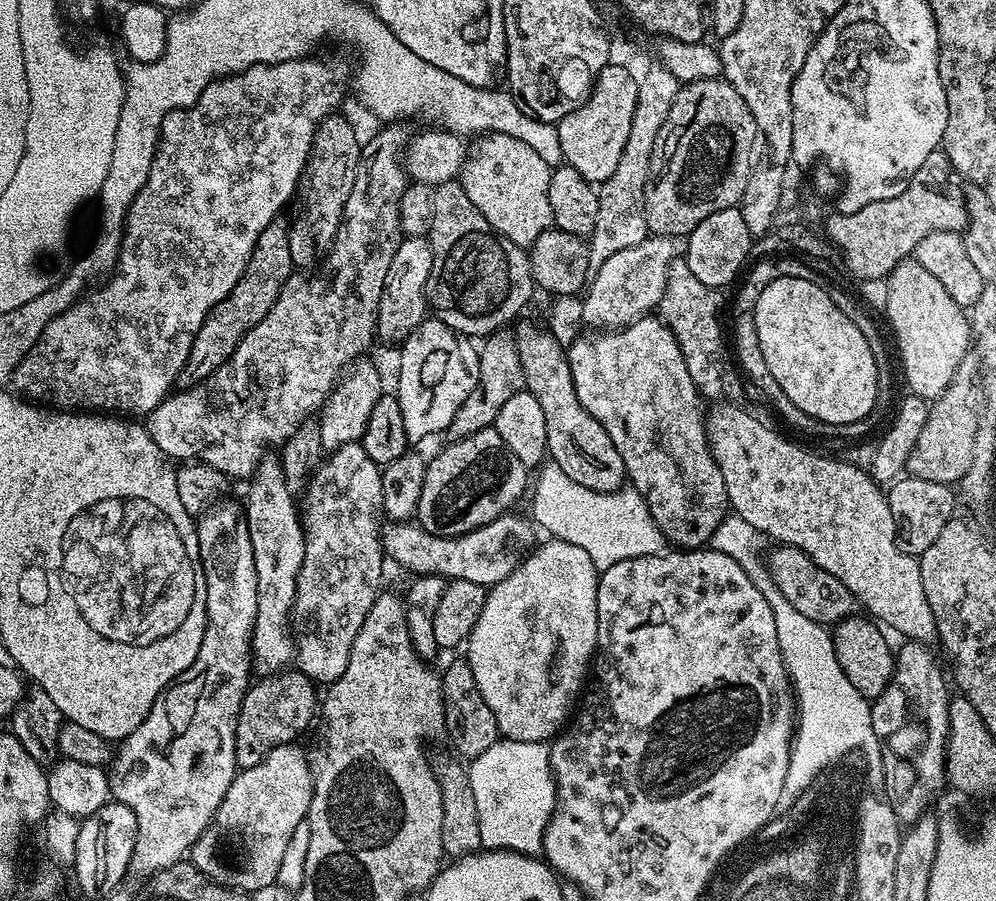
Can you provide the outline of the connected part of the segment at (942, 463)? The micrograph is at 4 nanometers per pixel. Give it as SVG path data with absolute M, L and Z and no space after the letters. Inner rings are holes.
M975 355L965 356L950 386L931 401L926 426L922 426L922 434L918 434L914 450L910 450L907 471L911 475L952 486L956 484L952 476L960 477L960 472L968 468L968 452L972 452L972 370L976 366Z

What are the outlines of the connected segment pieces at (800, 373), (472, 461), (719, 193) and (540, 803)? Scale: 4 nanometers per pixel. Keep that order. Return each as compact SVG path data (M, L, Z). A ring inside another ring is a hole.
M783 276L770 282L770 286L766 286L762 294L758 294L758 302L751 312L757 323L758 341L767 369L770 374L774 374L774 382L782 386L782 394L786 394L786 398L790 398L790 402L794 402L798 410L802 410L810 418L821 420L823 424L833 426L867 420L873 415L872 407L878 398L877 388L881 376L876 372L870 345L854 323L834 306L830 291L825 285L816 285L803 278Z
M495 427L483 428L478 434L447 446L428 460L422 498L418 498L415 519L430 534L458 537L473 532L515 509L512 507L519 502L520 495L529 491L529 468L510 454Z
M713 78L703 85L708 96L700 96L701 85L694 83L687 85L686 91L678 94L678 102L690 102L698 108L692 126L686 132L686 140L680 142L676 156L670 162L650 162L650 166L666 168L666 176L662 178L658 190L650 194L650 200L644 200L644 217L649 233L654 236L669 238L686 238L702 222L702 218L710 218L718 210L735 208L739 205L742 194L740 188L746 190L744 176L750 178L754 167L752 147L758 144L758 133L754 114L750 114L750 106L742 102L742 94L734 90L723 78ZM722 124L722 132L728 132L726 146L734 146L732 162L718 182L718 130Z
M496 740L490 750L471 757L467 772L474 790L478 827L485 849L521 852L539 857L544 850L544 831L556 805L549 745L517 740Z

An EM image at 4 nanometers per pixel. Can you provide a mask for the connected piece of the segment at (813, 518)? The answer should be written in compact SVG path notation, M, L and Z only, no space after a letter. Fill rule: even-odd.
M716 404L712 409L707 409L706 427L708 429L708 444L712 447L714 458L722 470L722 482L726 486L728 502L731 511L735 515L741 516L746 522L750 522L750 526L754 526L754 530L758 530L760 535L769 541L776 540L772 542L780 546L789 544L805 552L819 568L826 570L826 574L834 574L834 578L838 578L842 582L842 586L846 586L846 590L850 590L853 596L856 597L857 601L862 605L863 611L869 617L879 621L881 625L887 626L889 624L894 631L901 632L901 637L909 640L932 642L937 639L934 614L930 610L930 606L926 602L926 594L922 590L922 574L920 573L919 559L914 556L908 556L902 551L900 545L896 543L894 514L890 514L890 506L888 505L885 489L877 484L865 469L848 463L844 458L831 460L828 456L815 456L814 453L807 452L806 449L799 448L796 444L791 444L786 437L779 436L774 429L767 428L758 417L751 416L746 409L735 408L732 404Z

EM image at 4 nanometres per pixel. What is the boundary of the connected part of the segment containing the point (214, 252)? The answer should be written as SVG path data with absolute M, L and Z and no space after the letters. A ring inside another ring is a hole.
M287 60L277 64L255 64L246 70L226 76L206 86L202 94L188 108L176 108L166 118L160 127L159 144L156 156L148 172L145 186L142 187L140 198L136 200L132 214L126 217L128 225L125 240L122 243L118 263L120 273L116 275L111 287L105 288L92 300L73 304L64 313L52 319L41 336L33 344L33 348L25 354L11 376L11 383L16 383L15 391L23 394L29 401L43 402L60 410L99 410L104 414L127 414L132 418L144 418L153 412L173 391L174 385L180 379L180 372L186 366L190 350L196 341L202 322L234 290L238 278L246 270L250 258L254 254L254 246L258 242L258 234L270 226L270 222L281 215L284 203L291 201L300 184L300 176L308 165L308 156L312 153L312 143L316 132L324 121L337 111L336 108L344 100L344 88L340 83L344 80L344 72L327 64L324 60Z

